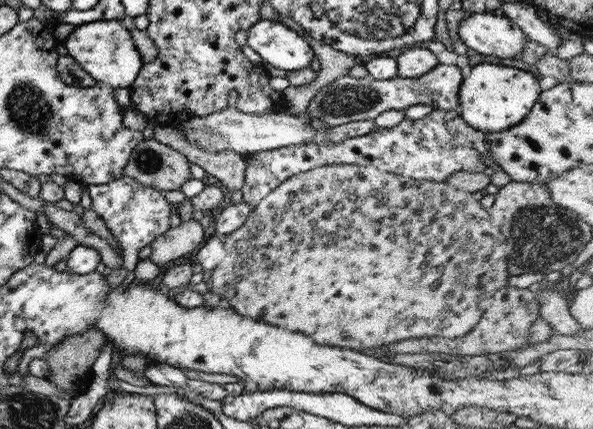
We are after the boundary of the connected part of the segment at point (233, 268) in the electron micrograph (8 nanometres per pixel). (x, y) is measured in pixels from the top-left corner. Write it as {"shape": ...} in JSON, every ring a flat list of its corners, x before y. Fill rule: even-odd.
{"shape":[[327,165,293,175,270,190,255,208,250,209,245,222,237,230,221,237,221,240,226,253,221,262,211,269,210,292,218,294,233,311,245,318,261,320,265,324,273,324,291,332,303,332,317,344,347,348,377,348,413,336,462,337,477,324,480,315,492,301,493,293,506,285,508,256,513,252,513,246,499,232,495,223,489,220,487,211,479,205,477,196,455,189,446,181,436,183,411,179,357,165]]}

